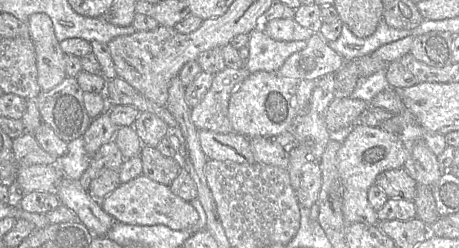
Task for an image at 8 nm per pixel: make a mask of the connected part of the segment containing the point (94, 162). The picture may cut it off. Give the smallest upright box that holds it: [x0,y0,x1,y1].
[89,140,125,201]

